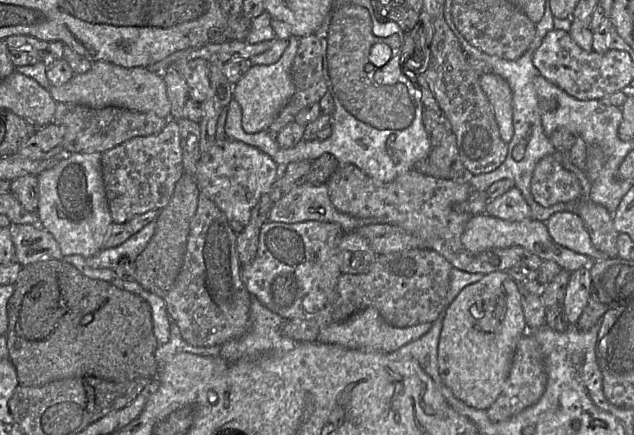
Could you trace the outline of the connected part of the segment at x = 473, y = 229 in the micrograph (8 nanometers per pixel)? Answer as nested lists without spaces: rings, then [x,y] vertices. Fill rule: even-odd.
[[[486,213],[476,214],[470,217],[466,223],[461,237],[463,246],[472,253],[479,253],[492,248],[508,248],[521,246],[529,252],[537,255],[543,261],[552,260],[562,269],[573,272],[582,267],[588,267],[593,261],[590,257],[574,252],[556,243],[549,234],[545,222],[527,218],[522,221],[506,221]]]

